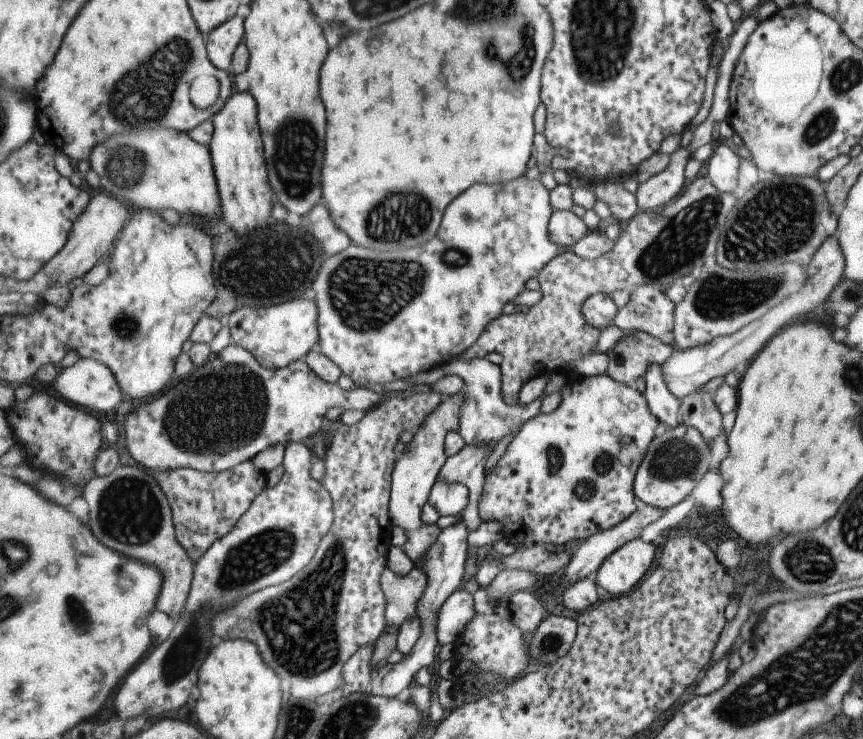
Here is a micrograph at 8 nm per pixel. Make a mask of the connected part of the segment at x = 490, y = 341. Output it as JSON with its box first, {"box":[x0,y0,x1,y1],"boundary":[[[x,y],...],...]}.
{"box":[461,176,736,405],"boundary":[[[696,176],[681,192],[656,211],[635,212],[625,225],[620,235],[614,240],[612,249],[596,259],[583,260],[569,250],[556,254],[536,274],[539,283],[540,300],[530,306],[525,313],[501,314],[488,322],[477,336],[477,340],[467,350],[461,352],[461,361],[485,358],[489,353],[500,356],[500,393],[502,401],[508,405],[516,404],[516,396],[521,385],[532,377],[561,372],[568,365],[574,368],[573,377],[590,377],[606,372],[608,355],[596,345],[600,329],[590,327],[582,317],[580,308],[585,297],[593,293],[610,295],[614,290],[631,290],[637,285],[653,285],[667,290],[674,280],[691,274],[695,268],[702,268],[703,258],[713,256],[717,239],[727,215],[736,200],[733,193],[719,192],[707,176]]]}

